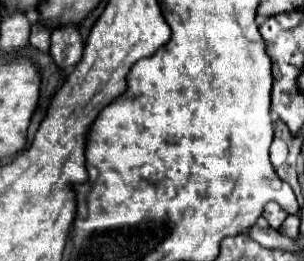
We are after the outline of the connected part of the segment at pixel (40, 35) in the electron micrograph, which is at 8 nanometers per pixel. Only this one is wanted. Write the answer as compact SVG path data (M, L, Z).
M38 23L32 25L32 35L30 35L30 45L42 53L48 53L50 47L50 31Z

